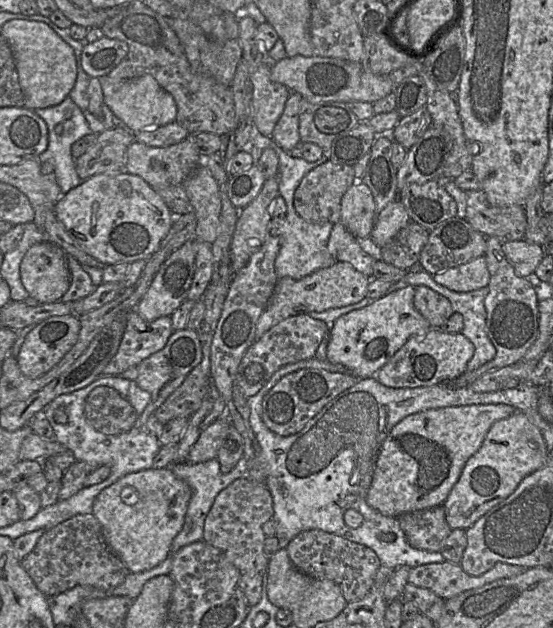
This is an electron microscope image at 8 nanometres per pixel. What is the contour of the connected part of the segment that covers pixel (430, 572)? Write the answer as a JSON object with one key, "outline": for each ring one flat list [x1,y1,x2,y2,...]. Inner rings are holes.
{"outline":[[448,561,429,563,410,569,408,582,431,590,444,600,456,597,461,593,481,588,498,579,512,578,522,572,524,568,496,563,489,571,480,576,468,575,460,566]]}

